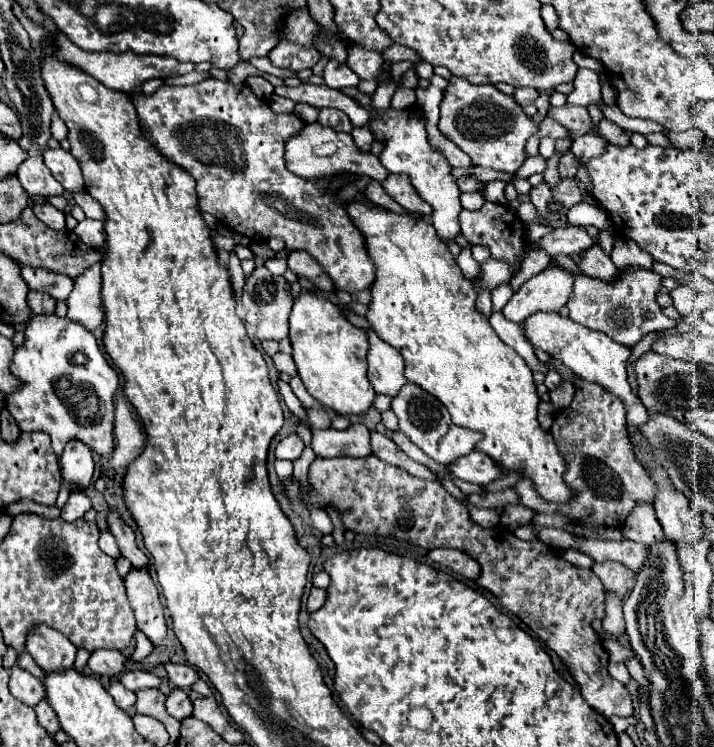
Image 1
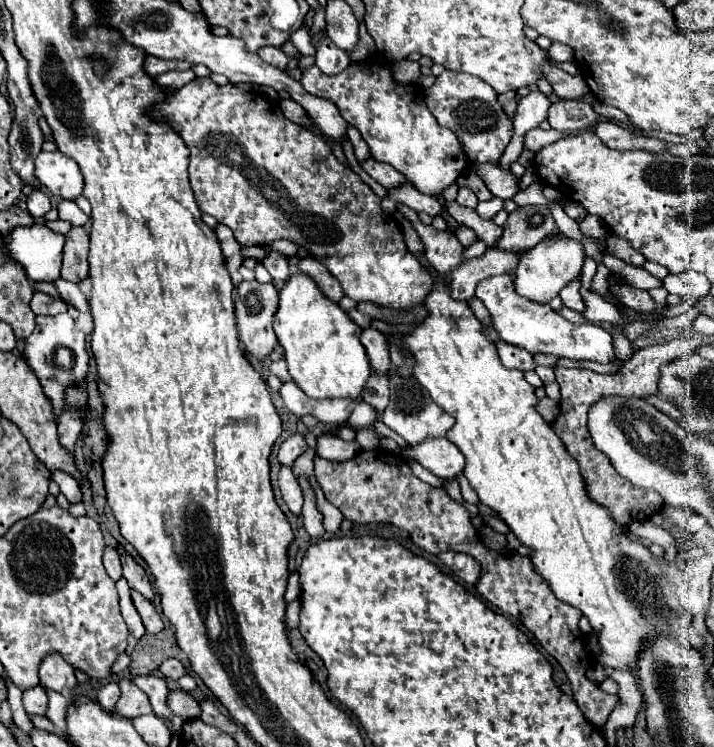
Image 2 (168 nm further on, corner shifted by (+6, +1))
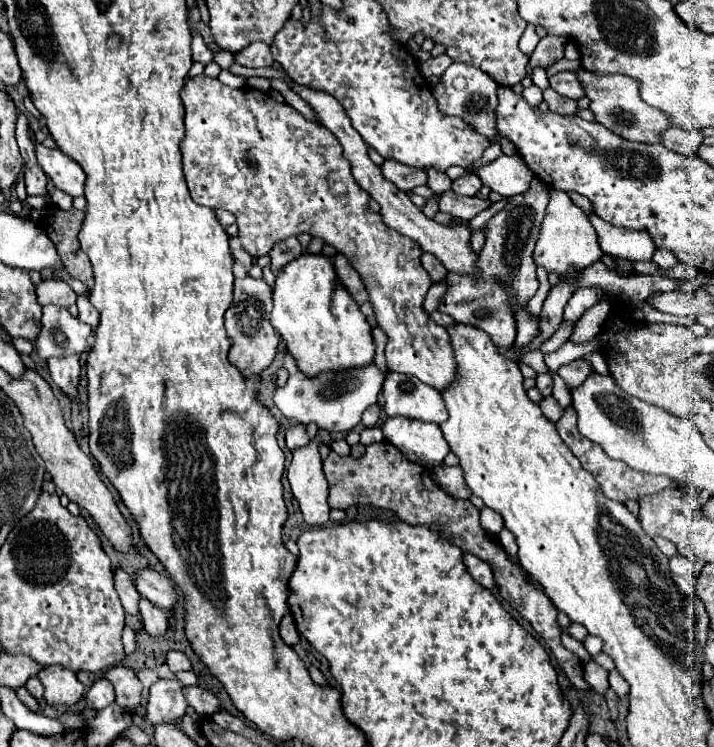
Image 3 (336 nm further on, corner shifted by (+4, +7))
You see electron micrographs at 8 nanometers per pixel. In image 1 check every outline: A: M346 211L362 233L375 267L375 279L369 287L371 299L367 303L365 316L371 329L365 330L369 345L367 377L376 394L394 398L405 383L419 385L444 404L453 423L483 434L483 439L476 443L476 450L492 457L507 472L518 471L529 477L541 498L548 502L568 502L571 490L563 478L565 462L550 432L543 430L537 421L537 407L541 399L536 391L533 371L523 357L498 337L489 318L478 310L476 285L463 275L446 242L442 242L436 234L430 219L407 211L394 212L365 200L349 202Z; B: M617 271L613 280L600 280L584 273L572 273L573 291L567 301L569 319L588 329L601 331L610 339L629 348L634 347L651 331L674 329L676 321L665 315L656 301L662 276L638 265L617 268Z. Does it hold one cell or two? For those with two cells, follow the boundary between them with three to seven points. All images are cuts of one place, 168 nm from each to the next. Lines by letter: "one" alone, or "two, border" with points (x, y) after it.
A: two, border (371, 327), (401, 354), (404, 363), (403, 375), (407, 381)
B: one

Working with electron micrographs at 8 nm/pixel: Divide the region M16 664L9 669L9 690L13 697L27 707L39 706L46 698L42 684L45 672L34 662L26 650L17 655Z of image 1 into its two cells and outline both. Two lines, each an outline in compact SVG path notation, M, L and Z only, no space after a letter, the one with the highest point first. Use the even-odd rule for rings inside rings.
M22 650L20 654L17 655L18 659L16 660L16 664L20 669L24 671L28 671L37 679L43 680L45 676L45 672L40 668L40 666L34 662L31 655L26 650Z
M17 664L9 669L9 690L13 697L30 708L39 706L46 698L42 680L20 669Z

